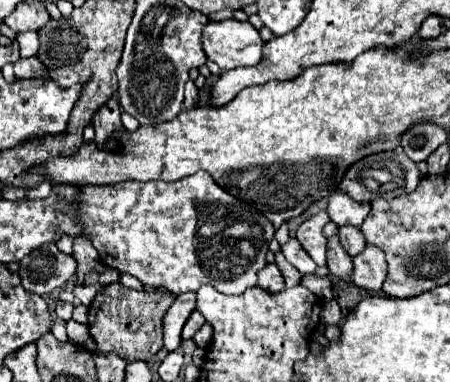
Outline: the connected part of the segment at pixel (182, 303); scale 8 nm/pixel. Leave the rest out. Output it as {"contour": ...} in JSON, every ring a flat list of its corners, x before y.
{"contour":[[195,292,191,294,179,294,173,306,167,310,163,320,163,336,165,336,165,348,177,350,181,344,181,328,195,310]]}

